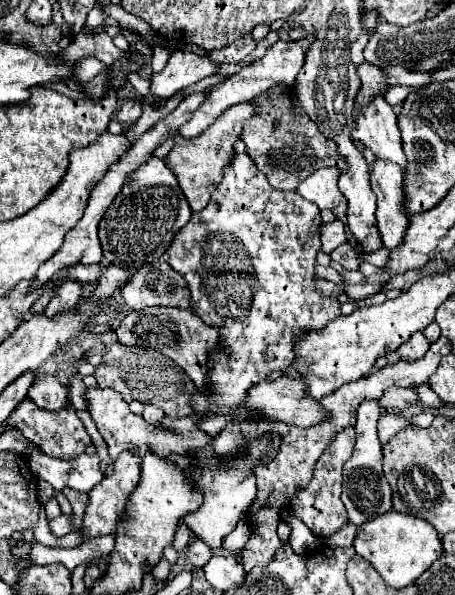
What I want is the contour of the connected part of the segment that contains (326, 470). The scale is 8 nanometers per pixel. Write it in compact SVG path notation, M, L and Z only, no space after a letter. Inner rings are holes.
M344 428L344 432L334 434L332 442L328 444L328 448L322 452L322 456L318 458L316 466L314 466L314 476L308 482L308 486L300 488L296 492L296 496L292 496L290 506L294 510L294 514L316 534L316 536L332 536L334 532L338 532L346 522L346 508L340 500L340 492L342 492L342 466L344 462L350 458L352 450L354 450L354 442L356 442L356 432L354 428Z

